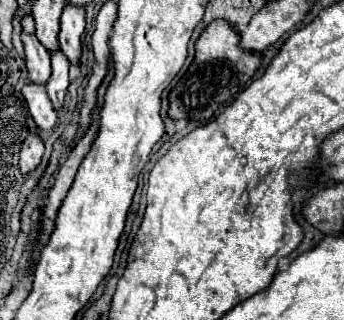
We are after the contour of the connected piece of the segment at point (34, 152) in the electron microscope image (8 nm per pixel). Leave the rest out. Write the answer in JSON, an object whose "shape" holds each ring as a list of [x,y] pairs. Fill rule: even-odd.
{"shape":[[[28,136],[22,144],[22,150],[20,150],[20,172],[22,176],[28,176],[30,172],[34,172],[40,164],[44,156],[44,142],[38,138],[38,136]]]}

